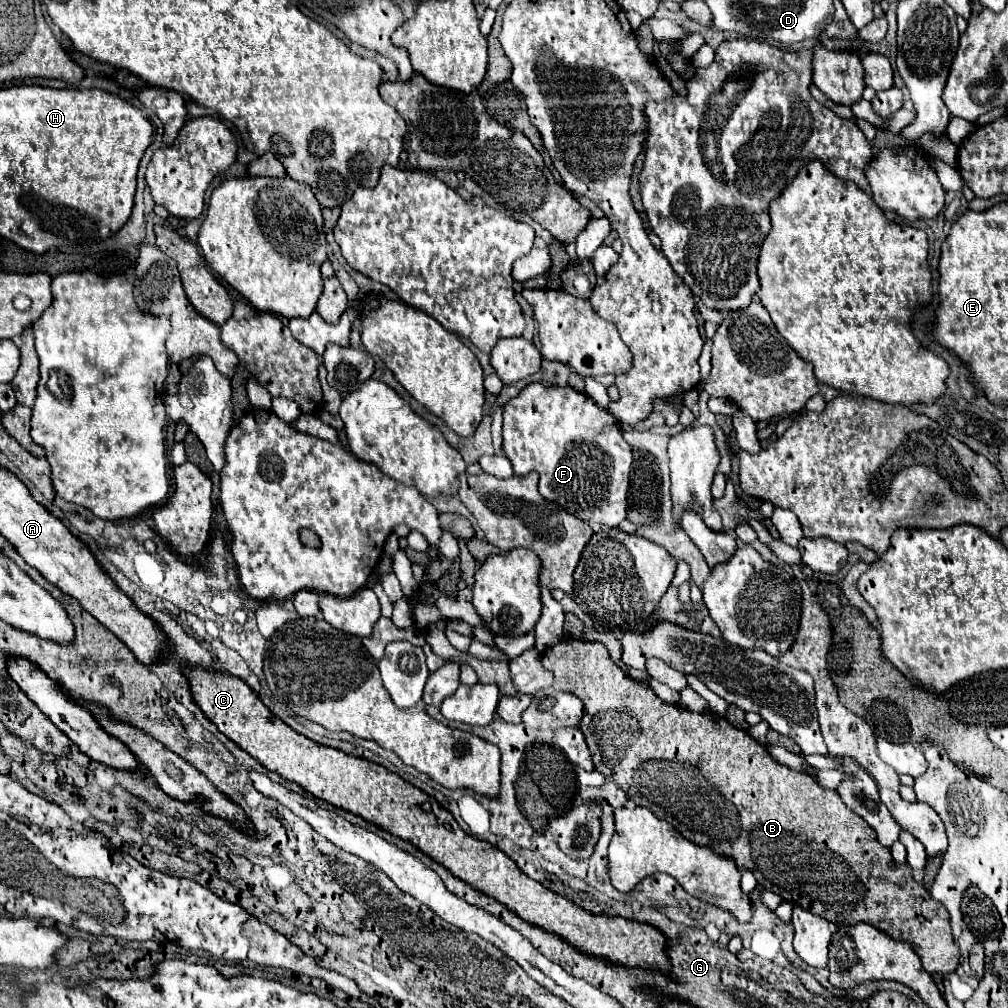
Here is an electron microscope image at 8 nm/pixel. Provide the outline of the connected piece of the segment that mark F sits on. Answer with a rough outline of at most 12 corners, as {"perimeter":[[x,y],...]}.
{"perimeter":[[569,386],[505,404],[503,452],[545,500],[617,528],[633,462]]}

